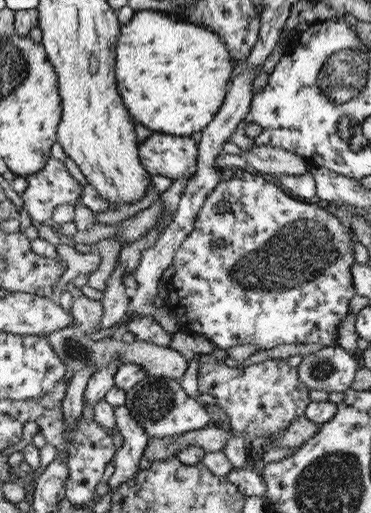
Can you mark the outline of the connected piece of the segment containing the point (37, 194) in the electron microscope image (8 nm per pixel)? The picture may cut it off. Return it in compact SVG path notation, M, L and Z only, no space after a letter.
M47 159L45 166L37 173L31 176L24 177L27 180L27 189L19 196L21 197L22 208L29 214L33 223L37 225L51 219L52 211L57 205L64 205L69 203L74 206L75 202L79 200L83 206L91 210L92 213L98 213L107 209L115 208L101 200L96 191L93 190L88 184L83 188L79 187L79 183L75 181L71 175L66 171L64 163L57 159Z

